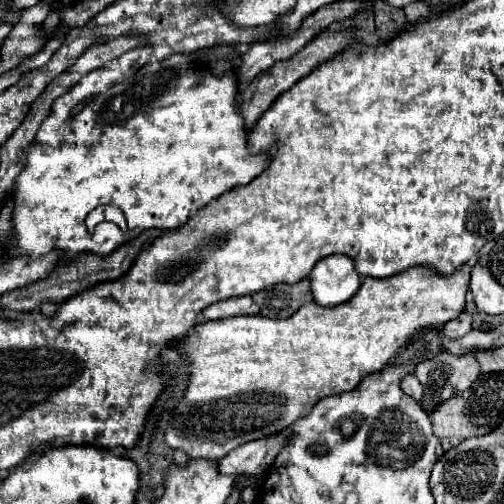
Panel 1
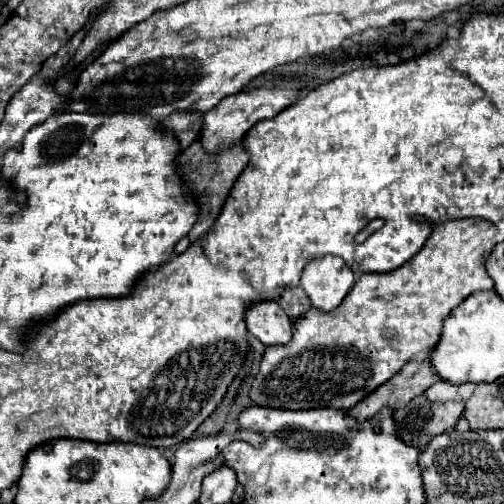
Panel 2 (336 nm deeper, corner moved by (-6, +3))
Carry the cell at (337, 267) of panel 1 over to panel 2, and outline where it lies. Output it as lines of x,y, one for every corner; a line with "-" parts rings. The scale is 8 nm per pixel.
323,256
311,260
301,276
301,288
307,292
311,304
323,312
337,308
355,284
351,268
337,256

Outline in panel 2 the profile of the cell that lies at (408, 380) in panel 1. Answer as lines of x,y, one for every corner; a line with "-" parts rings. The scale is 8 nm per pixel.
437,382
433,384
427,394
425,394
429,400
437,400
437,402
447,402
447,400
459,400
461,396
457,394
457,386
451,386
447,382

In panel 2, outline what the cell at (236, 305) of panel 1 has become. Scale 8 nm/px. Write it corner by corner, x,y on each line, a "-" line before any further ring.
275,300
247,304
243,318
247,330
257,336
265,346
287,344
291,340
291,320

